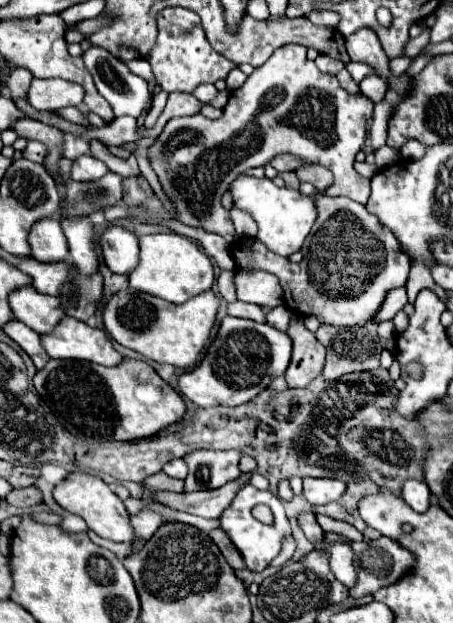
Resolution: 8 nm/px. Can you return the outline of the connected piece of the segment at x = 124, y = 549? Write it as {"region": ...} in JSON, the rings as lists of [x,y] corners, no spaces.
{"region":[[[88,532],[88,536],[90,536],[90,540],[92,540],[92,542],[100,544],[100,546],[104,546],[104,548],[108,548],[108,550],[112,550],[118,558],[124,558],[124,556],[128,556],[128,554],[130,554],[132,542],[122,542],[122,544],[118,544],[118,542],[110,542],[110,540],[104,540],[104,538],[96,536],[94,532]]]}

